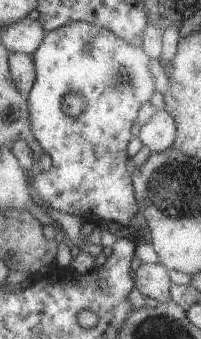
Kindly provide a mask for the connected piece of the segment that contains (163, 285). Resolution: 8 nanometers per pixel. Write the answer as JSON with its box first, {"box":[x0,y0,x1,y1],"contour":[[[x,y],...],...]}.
{"box":[132,263,170,304],"contour":[[[142,263],[136,272],[132,273],[133,288],[136,288],[142,296],[153,299],[157,303],[166,304],[170,301],[167,269],[161,264]]]}

